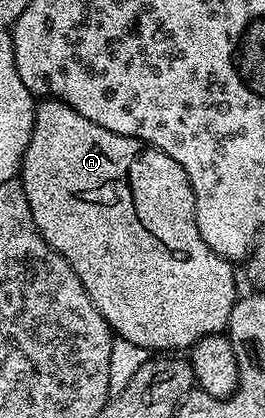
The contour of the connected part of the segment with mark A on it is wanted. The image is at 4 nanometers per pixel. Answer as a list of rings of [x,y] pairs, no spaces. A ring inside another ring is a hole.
[[[42,98],[36,104],[36,109],[31,141],[27,145],[27,153],[23,153],[19,172],[21,188],[23,193],[27,193],[27,205],[31,205],[31,217],[35,221],[37,232],[41,234],[46,245],[55,249],[65,258],[67,265],[75,269],[79,281],[83,281],[83,289],[87,289],[95,309],[103,313],[114,336],[131,341],[131,345],[139,345],[150,353],[181,353],[193,348],[203,337],[222,334],[229,326],[231,309],[239,298],[237,279],[233,276],[235,267],[229,260],[219,257],[219,253],[215,253],[215,249],[211,249],[207,241],[203,241],[197,224],[197,195],[191,189],[191,181],[187,173],[183,173],[183,165],[179,165],[179,161],[167,157],[167,153],[152,147],[142,139],[111,133],[111,129],[103,129],[103,125],[95,125],[95,121],[87,121],[83,113],[75,113],[71,105],[58,99]]]

